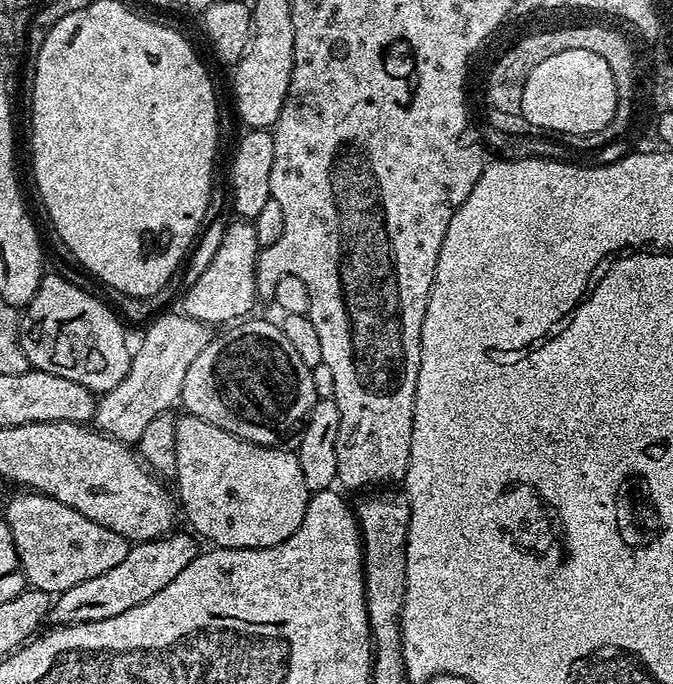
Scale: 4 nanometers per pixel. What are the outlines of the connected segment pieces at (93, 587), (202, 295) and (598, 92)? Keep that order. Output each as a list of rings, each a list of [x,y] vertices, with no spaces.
[[[173,530],[156,540],[133,543],[126,558],[122,558],[118,566],[106,570],[106,574],[97,574],[95,578],[78,582],[78,586],[70,586],[70,590],[59,593],[50,613],[51,623],[63,626],[98,622],[102,618],[114,618],[114,614],[123,614],[133,606],[154,598],[154,594],[170,586],[170,582],[174,582],[174,578],[178,578],[178,574],[182,574],[182,570],[186,570],[186,566],[190,566],[190,562],[194,562],[198,554],[197,537],[191,531],[180,531]]]
[[[233,219],[233,224],[220,236],[220,245],[212,252],[212,261],[200,272],[200,277],[183,293],[183,315],[201,320],[210,326],[228,326],[241,318],[258,303],[256,295],[256,263],[260,257],[261,246],[254,226],[243,219]]]
[[[562,50],[562,54],[546,58],[546,62],[528,72],[526,90],[522,90],[520,116],[536,127],[533,129],[548,134],[565,132],[568,136],[587,138],[611,122],[615,108],[614,74],[610,66],[606,66],[606,58],[598,58],[598,54],[590,50]]]

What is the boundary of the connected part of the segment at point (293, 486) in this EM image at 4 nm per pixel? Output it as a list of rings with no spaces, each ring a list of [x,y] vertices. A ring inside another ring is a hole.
[[[187,414],[181,415],[176,421],[176,453],[178,454],[178,462],[176,463],[176,475],[174,477],[175,487],[178,489],[178,500],[182,505],[182,512],[188,515],[191,531],[193,533],[205,536],[211,543],[218,548],[273,548],[278,546],[278,542],[286,542],[286,538],[290,538],[290,534],[294,534],[294,530],[298,530],[298,526],[302,526],[302,518],[306,514],[306,506],[308,505],[309,491],[306,486],[306,478],[302,478],[302,466],[298,462],[295,451],[284,449],[284,446],[265,446],[262,444],[251,444],[242,438],[238,438],[234,434],[230,434],[226,430],[222,430],[218,426],[214,426],[210,422],[206,422],[197,416]]]

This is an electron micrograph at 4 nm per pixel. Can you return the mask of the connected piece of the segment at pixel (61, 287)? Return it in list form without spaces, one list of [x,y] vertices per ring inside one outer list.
[[[45,275],[38,294],[27,305],[32,325],[22,336],[22,347],[35,371],[58,374],[86,386],[93,394],[114,390],[132,366],[133,349],[124,337],[125,325],[98,298],[73,284],[67,276]]]

